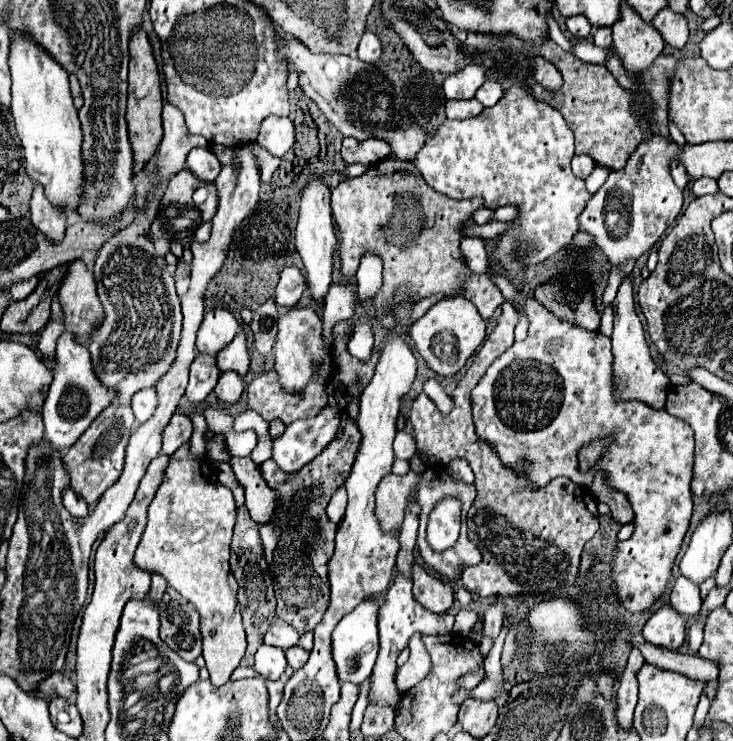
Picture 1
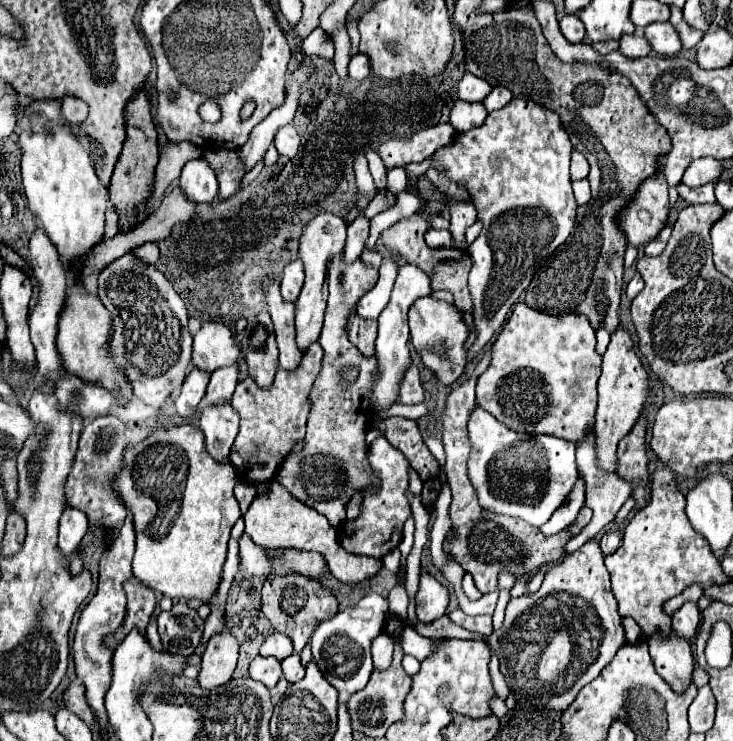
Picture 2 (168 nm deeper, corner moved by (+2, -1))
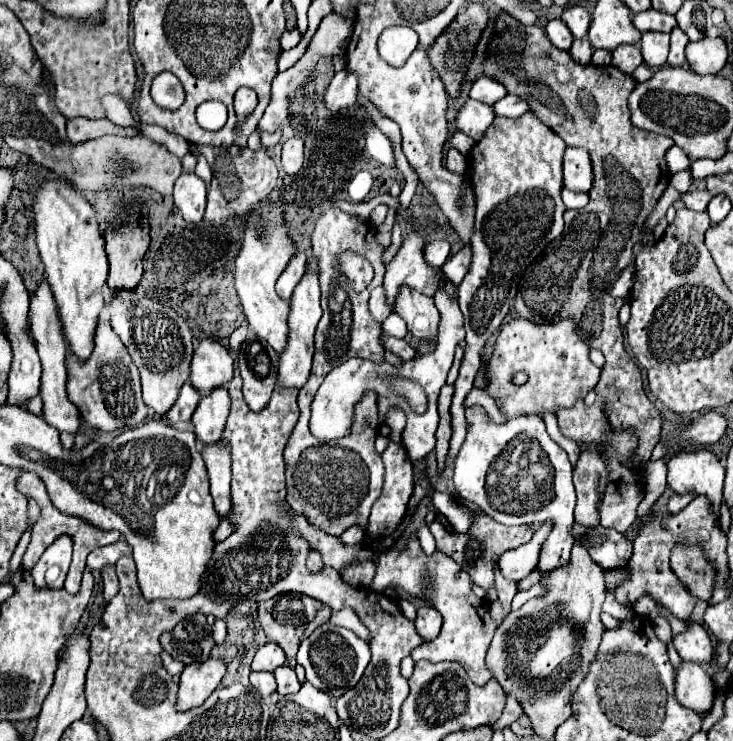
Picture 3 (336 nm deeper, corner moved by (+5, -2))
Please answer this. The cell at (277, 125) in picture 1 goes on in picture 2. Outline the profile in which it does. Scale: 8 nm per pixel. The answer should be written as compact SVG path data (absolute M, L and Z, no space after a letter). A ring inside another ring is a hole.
M286 125L282 127L278 133L276 133L276 149L280 155L286 155L286 157L296 157L298 155L298 147L300 147L300 135L296 133L294 125Z

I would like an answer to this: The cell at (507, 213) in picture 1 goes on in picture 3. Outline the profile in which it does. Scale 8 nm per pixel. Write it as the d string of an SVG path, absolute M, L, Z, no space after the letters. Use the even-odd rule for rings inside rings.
M466 245L455 255L451 256L442 266L443 274L451 280L455 286L459 286L469 270L471 263L471 248Z

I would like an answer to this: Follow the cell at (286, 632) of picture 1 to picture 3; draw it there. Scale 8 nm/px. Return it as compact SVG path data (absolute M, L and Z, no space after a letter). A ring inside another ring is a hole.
M267 642L257 650L257 654L253 658L253 664L251 664L251 670L273 672L275 668L279 668L283 664L285 664L285 652L281 652L281 646L273 644L273 642Z

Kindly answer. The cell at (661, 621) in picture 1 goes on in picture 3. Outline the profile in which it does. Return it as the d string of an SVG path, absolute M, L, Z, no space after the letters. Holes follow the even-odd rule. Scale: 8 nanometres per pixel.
M681 662L675 672L675 696L683 706L705 714L713 706L713 692L713 680L699 664Z

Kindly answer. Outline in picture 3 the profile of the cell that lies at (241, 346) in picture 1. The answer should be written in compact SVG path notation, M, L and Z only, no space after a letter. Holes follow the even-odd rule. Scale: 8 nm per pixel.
M225 386L215 388L199 402L193 414L193 424L195 424L195 436L203 444L219 440L229 416L229 408L231 408L231 400Z

